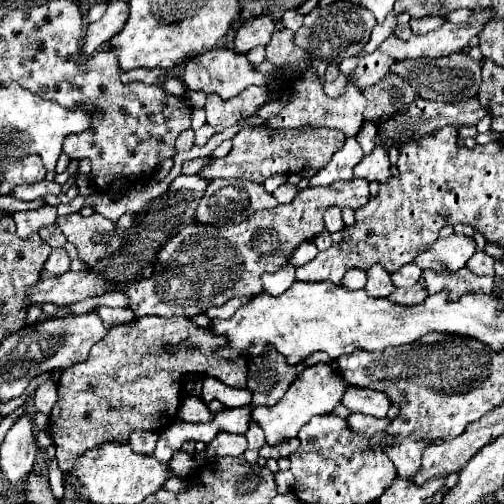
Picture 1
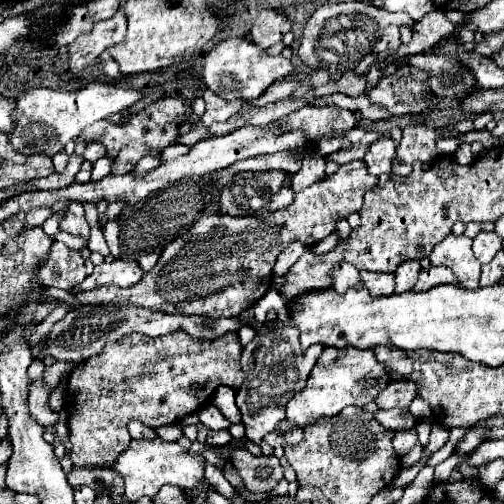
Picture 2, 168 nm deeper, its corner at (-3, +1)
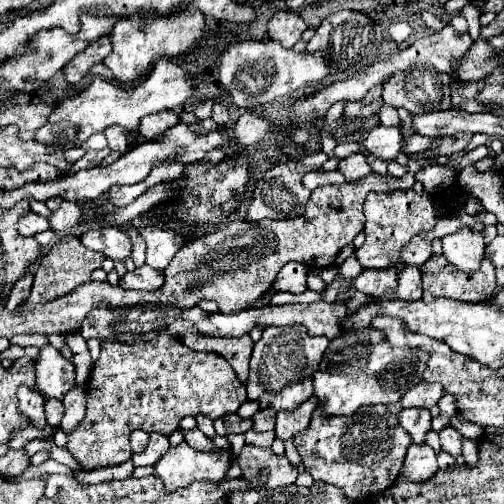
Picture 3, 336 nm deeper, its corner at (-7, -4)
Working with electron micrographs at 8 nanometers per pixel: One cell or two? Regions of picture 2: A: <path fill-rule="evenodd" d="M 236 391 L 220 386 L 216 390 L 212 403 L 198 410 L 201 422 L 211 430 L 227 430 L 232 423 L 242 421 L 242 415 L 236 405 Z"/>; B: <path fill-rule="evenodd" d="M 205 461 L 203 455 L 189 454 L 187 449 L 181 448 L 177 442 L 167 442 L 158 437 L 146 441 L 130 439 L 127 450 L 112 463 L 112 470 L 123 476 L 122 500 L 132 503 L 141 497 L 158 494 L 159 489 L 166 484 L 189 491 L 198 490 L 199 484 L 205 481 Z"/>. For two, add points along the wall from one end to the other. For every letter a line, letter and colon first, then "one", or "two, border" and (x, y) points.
A: two, border (212, 403), (222, 413), (232, 422)
B: one

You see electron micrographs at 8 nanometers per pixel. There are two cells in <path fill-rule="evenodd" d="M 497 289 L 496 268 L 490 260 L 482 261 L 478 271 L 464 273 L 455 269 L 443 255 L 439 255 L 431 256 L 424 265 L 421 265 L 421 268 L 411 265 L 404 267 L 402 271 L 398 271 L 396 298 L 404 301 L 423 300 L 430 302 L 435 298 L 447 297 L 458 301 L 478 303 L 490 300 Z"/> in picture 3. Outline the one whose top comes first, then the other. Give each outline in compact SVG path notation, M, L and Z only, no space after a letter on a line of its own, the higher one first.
M443 255L431 256L424 265L421 265L420 269L422 273L422 300L425 302L430 302L432 299L439 297L447 297L458 301L478 303L490 300L498 289L496 268L490 260L482 261L478 271L464 273L455 269Z
M406 266L398 271L396 298L404 301L422 300L422 273L419 266Z

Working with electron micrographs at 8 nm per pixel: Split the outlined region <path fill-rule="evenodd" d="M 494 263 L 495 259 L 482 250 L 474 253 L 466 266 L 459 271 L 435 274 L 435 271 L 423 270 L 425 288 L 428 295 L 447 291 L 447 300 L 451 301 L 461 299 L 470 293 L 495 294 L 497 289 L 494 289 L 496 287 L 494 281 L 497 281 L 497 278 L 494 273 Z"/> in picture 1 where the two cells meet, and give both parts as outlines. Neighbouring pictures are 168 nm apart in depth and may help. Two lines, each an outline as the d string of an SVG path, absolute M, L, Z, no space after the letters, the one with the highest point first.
M478 251L472 255L471 259L466 263L466 268L471 273L479 276L495 276L493 265L495 259L486 254L486 252Z
M466 266L459 271L449 273L443 272L435 274L435 271L423 270L423 279L428 295L447 291L447 300L456 301L462 296L470 293L482 293L483 295L492 295L497 293L494 289L495 276L479 276L471 273Z

